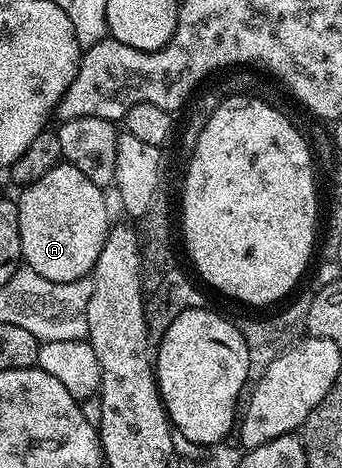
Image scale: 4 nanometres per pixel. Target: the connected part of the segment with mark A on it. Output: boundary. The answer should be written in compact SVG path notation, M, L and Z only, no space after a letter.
M60 163L20 193L19 230L26 268L53 283L69 283L88 276L95 268L97 255L101 255L101 247L105 247L109 228L104 190L85 179L77 167Z

